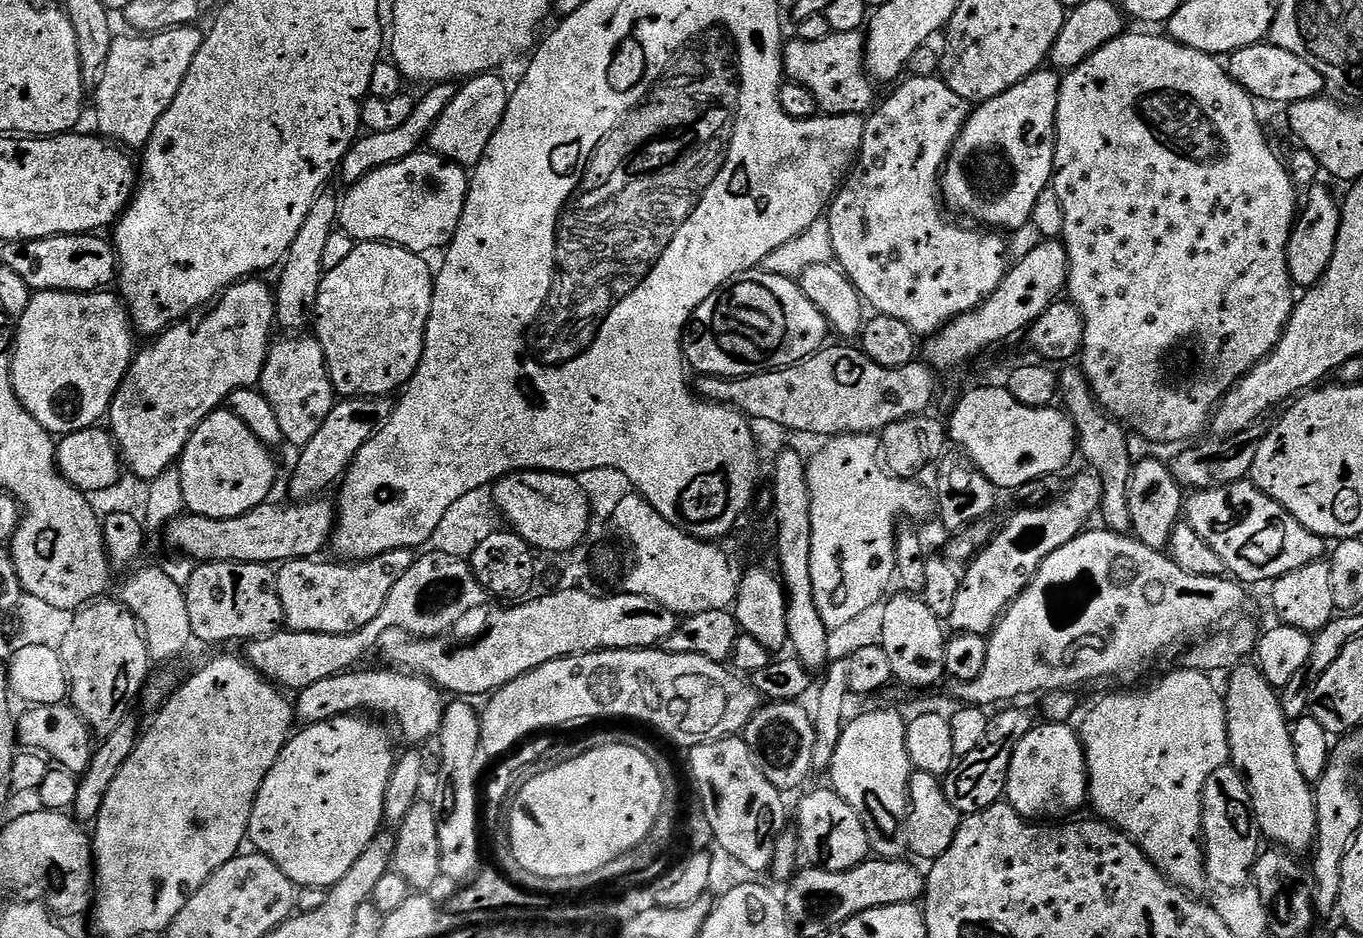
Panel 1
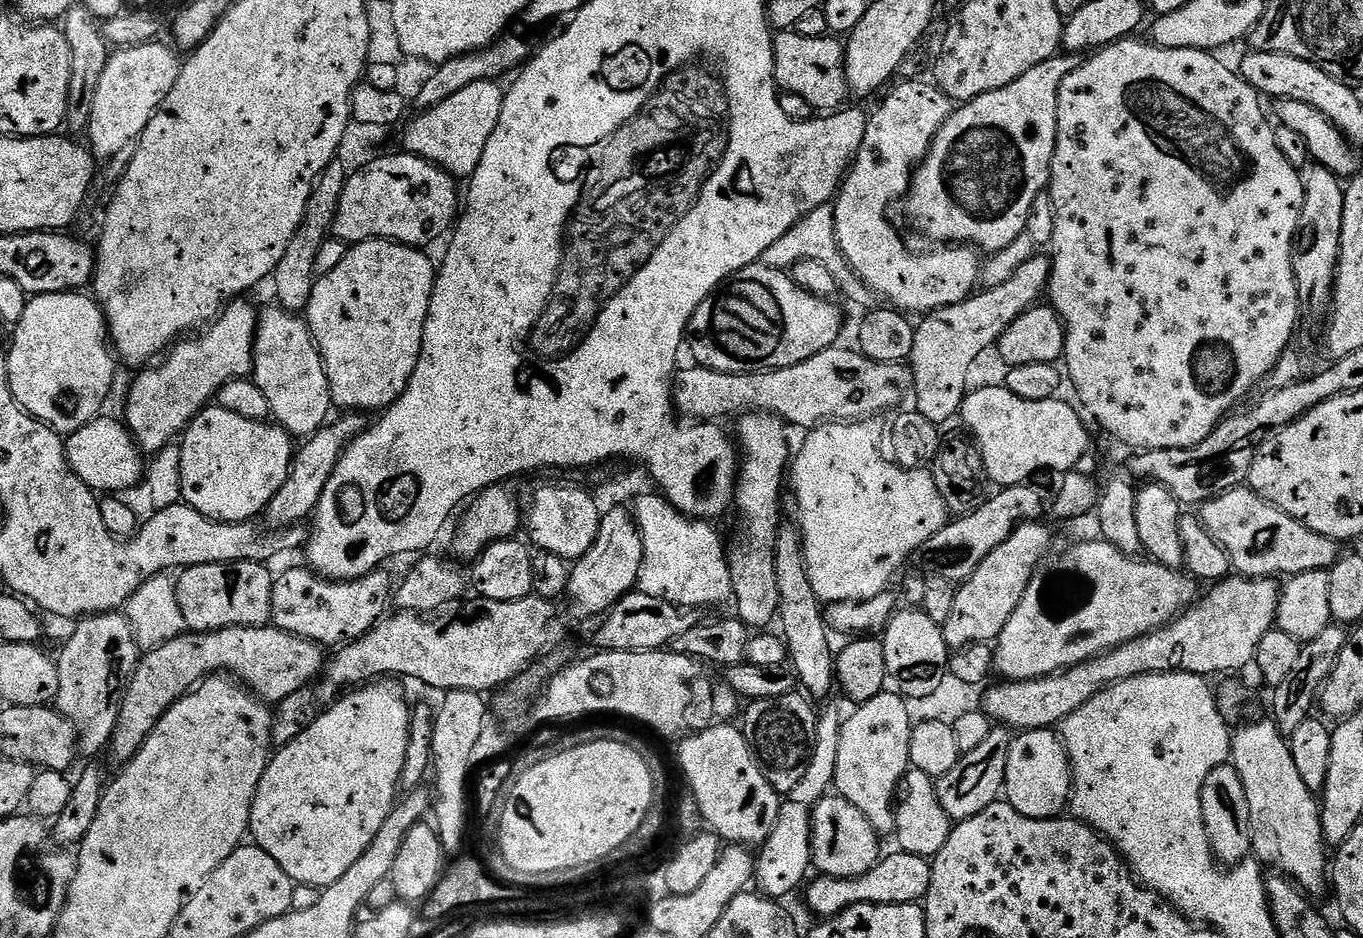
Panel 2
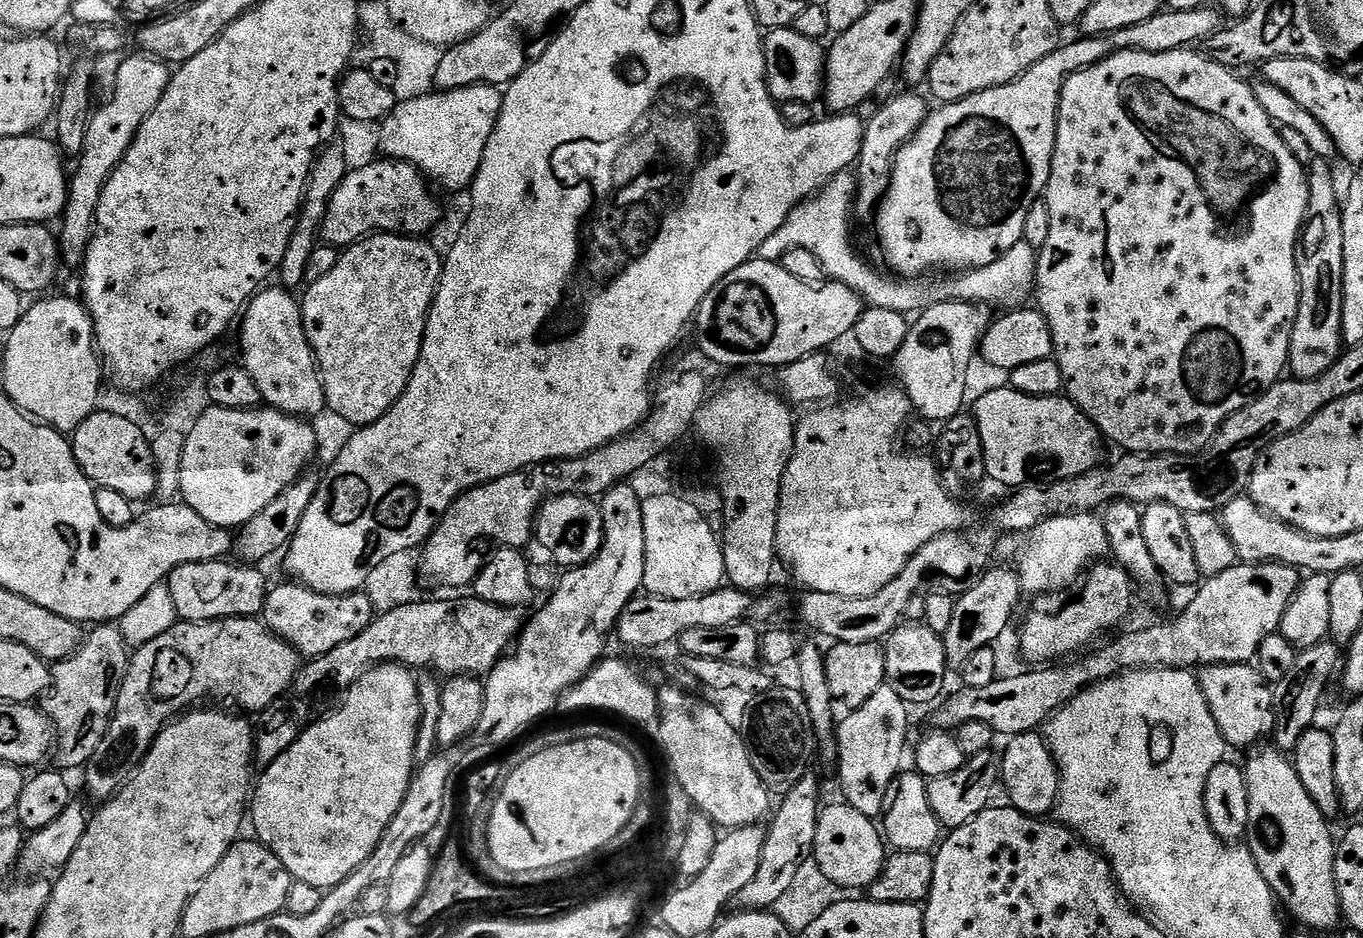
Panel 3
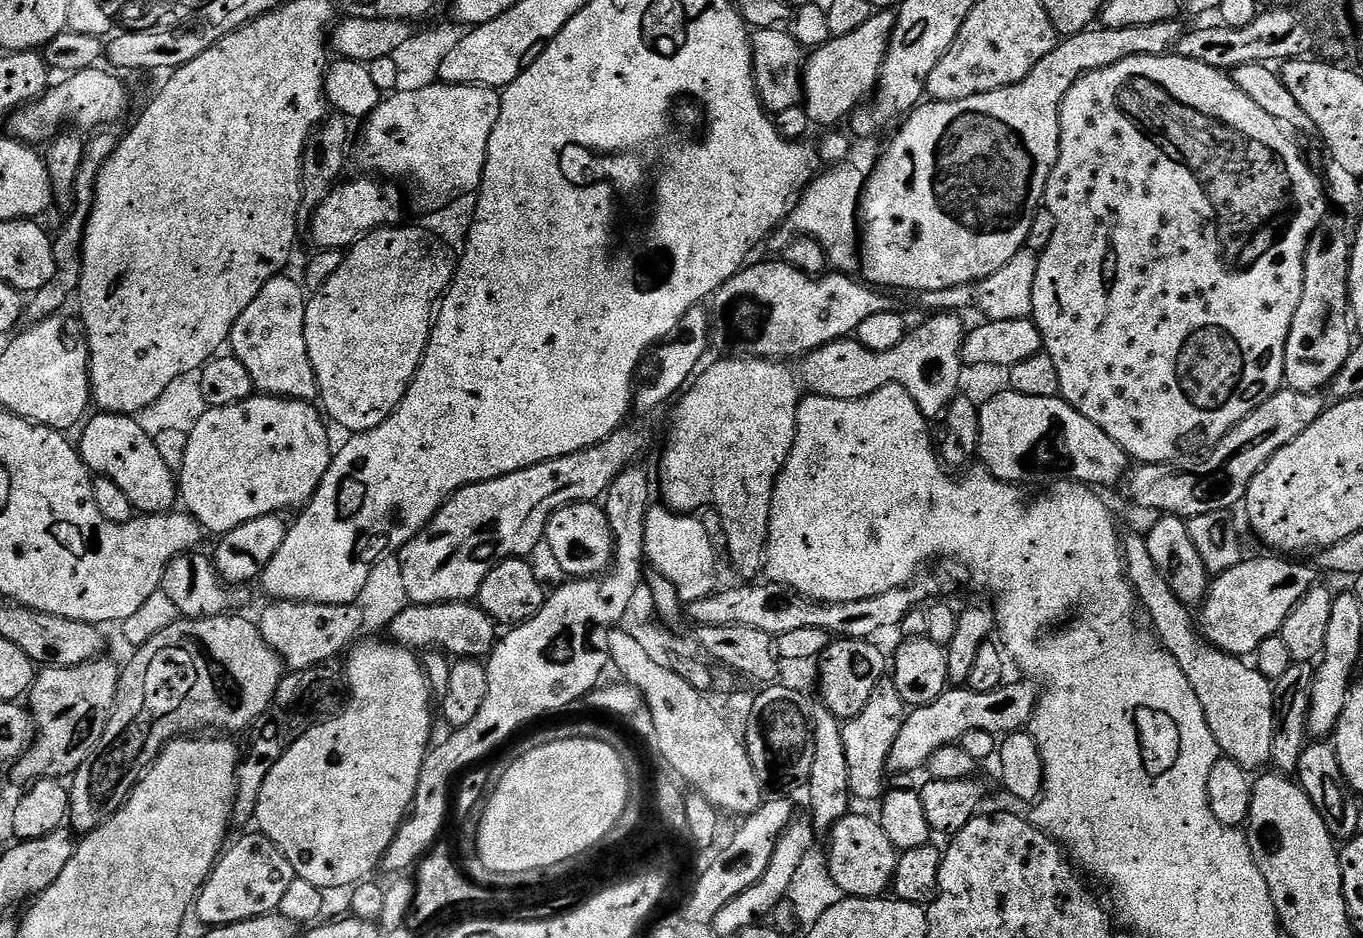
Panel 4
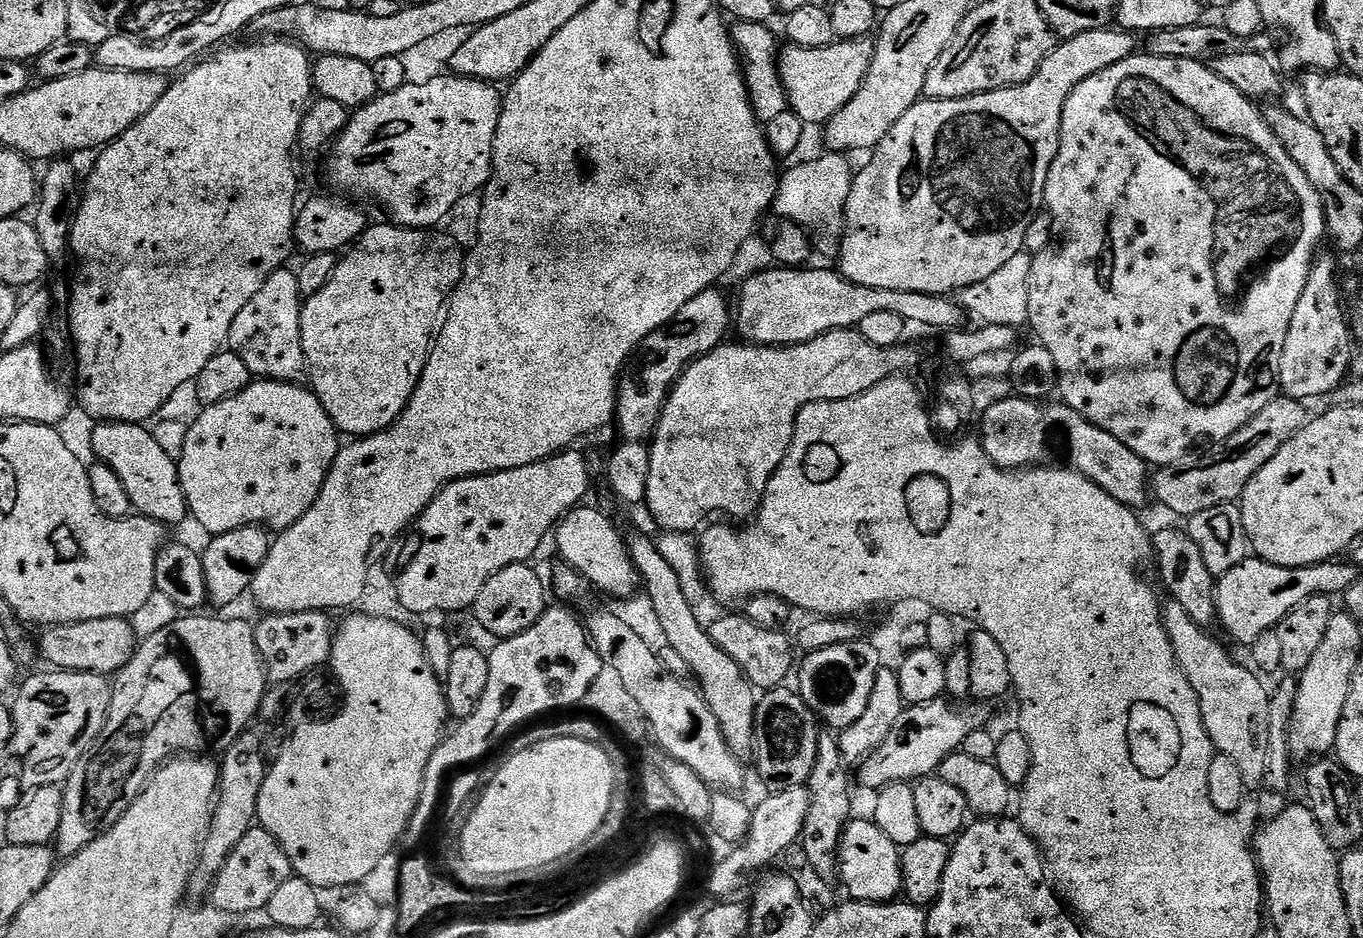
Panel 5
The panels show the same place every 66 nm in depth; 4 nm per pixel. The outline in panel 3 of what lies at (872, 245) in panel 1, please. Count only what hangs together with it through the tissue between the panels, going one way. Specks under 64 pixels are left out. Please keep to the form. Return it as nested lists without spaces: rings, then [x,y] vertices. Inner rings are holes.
[[[896,96],[888,100],[864,125],[860,159],[854,168],[856,178],[855,211],[871,217],[888,190],[888,179],[892,177],[892,162],[896,152],[922,127],[930,111],[930,105],[920,96]]]

